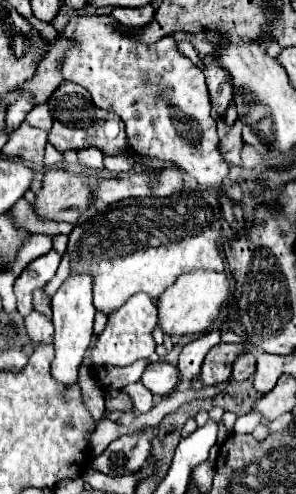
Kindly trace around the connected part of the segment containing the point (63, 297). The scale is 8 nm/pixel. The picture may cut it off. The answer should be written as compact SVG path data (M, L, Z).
M70 273L60 289L52 297L52 323L54 323L54 349L56 359L52 363L52 377L64 385L76 383L78 367L84 361L86 349L90 347L92 339L92 325L96 309L92 305L92 275L90 273Z

